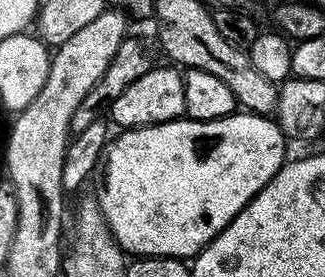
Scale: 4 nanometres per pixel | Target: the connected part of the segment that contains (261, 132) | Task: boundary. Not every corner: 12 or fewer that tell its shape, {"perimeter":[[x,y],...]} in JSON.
{"perimeter":[[276,120],[127,129],[96,201],[126,254],[192,259],[281,172]]}

